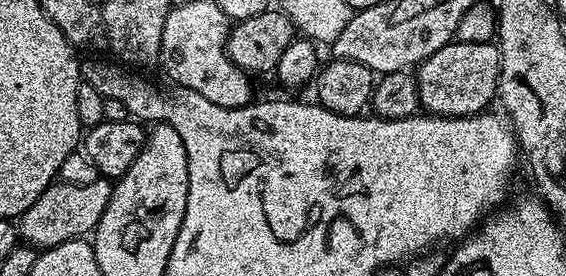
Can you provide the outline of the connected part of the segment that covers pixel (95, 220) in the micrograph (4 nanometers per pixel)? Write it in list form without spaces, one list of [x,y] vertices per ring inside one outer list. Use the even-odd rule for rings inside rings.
[[[95,176],[92,182],[56,181],[47,186],[37,200],[17,219],[18,237],[28,246],[46,248],[83,238],[94,231],[111,199],[112,179]]]

